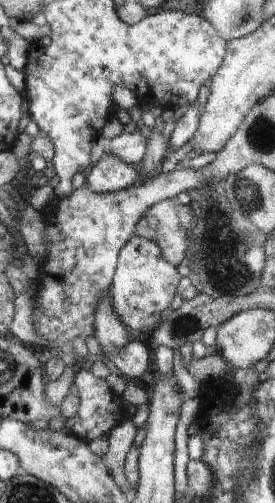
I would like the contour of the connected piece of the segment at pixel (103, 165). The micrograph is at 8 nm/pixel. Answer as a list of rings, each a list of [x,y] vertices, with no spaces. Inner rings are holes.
[[[105,152],[92,169],[86,173],[85,183],[92,191],[105,194],[133,186],[139,179],[139,171],[122,161],[117,155]]]

